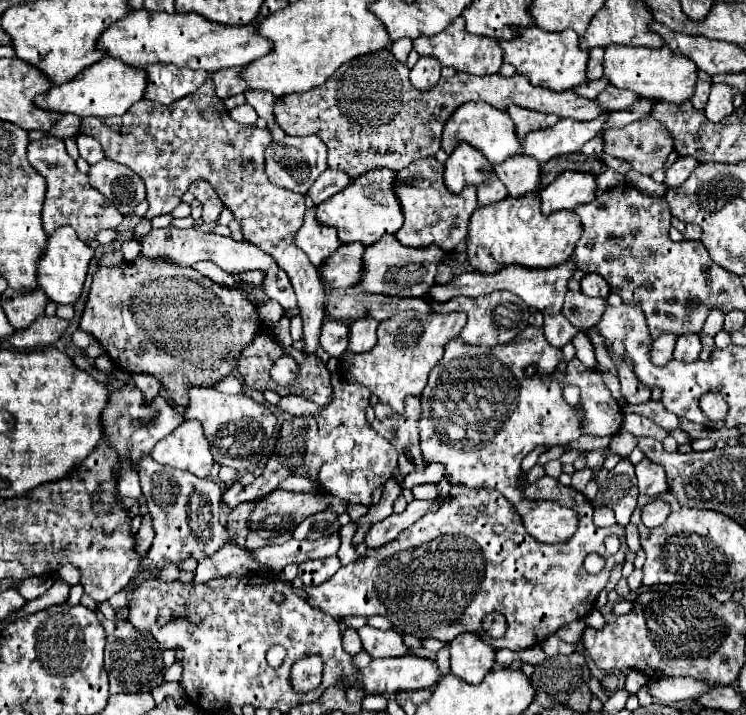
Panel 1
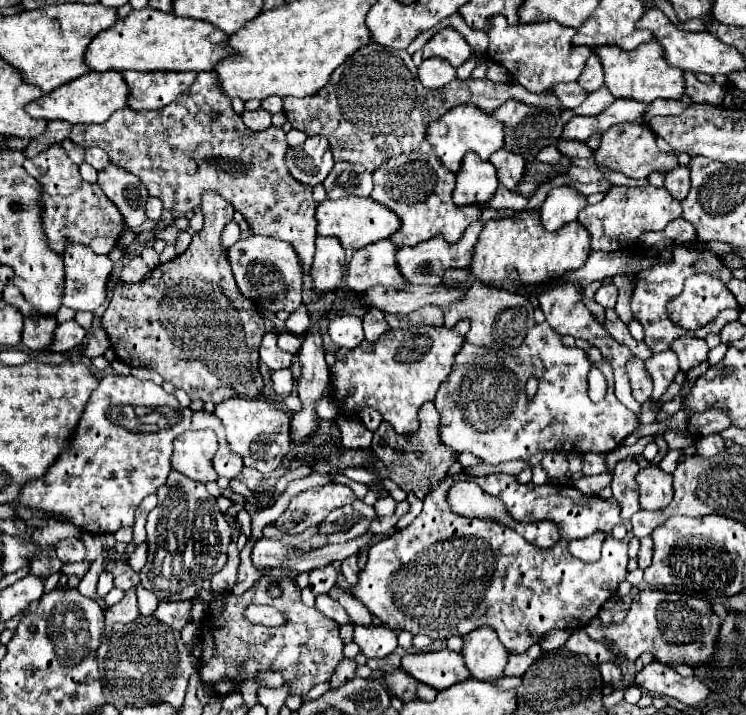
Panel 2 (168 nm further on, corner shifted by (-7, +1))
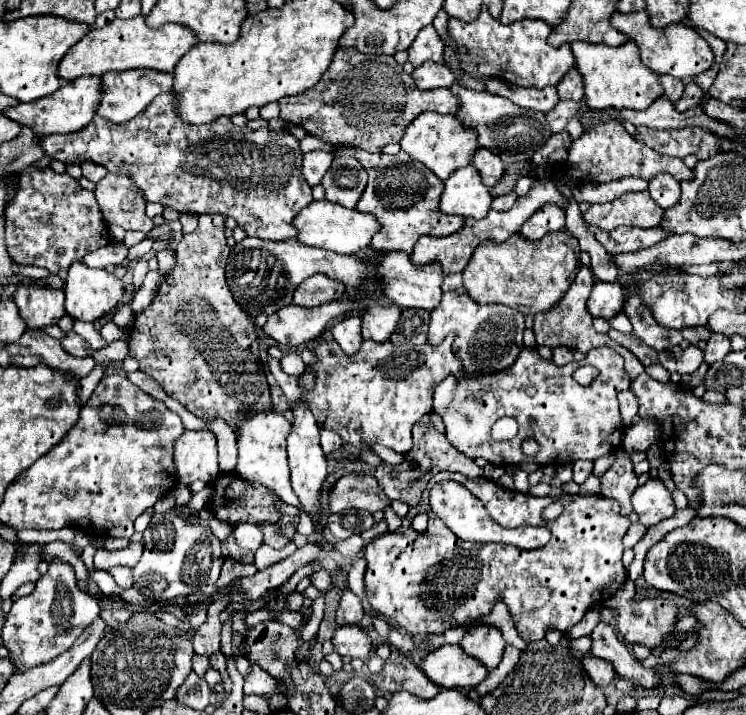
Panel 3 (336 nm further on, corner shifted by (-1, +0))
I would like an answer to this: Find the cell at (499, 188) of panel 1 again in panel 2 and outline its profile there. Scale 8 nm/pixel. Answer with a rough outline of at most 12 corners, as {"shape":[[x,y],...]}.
{"shape":[[498,186],[492,202],[494,210],[526,210],[528,198]]}

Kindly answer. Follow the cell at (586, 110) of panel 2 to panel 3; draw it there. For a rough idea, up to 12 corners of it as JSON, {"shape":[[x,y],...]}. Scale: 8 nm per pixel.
{"shape":[[560,101],[546,113],[552,133],[564,131],[584,101]]}

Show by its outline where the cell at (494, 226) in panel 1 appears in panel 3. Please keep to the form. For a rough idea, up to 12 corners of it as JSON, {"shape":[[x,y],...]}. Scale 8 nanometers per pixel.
{"shape":[[564,231],[486,241],[462,273],[470,299],[548,311],[580,267]]}

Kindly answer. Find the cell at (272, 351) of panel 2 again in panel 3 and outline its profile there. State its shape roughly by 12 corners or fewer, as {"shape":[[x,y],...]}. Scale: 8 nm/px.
{"shape":[[440,345],[314,347],[310,391],[270,371],[294,409],[360,457],[412,447],[434,387],[462,373]]}

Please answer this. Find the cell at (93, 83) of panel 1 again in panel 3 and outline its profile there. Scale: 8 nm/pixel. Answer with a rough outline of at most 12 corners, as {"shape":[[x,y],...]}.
{"shape":[[100,77],[4,111],[38,135],[74,133],[96,115]]}

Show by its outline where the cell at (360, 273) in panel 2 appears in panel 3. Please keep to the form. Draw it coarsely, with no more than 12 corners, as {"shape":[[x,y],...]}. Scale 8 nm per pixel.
{"shape":[[406,253],[378,255],[386,297],[432,311],[442,299],[440,263],[414,265]]}

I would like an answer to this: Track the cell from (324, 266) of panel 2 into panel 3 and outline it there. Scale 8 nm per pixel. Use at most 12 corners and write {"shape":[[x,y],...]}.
{"shape":[[326,275],[308,277],[294,305],[312,309],[340,301],[344,285]]}

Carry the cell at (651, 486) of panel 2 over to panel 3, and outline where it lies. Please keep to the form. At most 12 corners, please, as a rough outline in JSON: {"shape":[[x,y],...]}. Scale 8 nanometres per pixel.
{"shape":[[650,479],[632,495],[644,527],[676,513],[672,495],[660,479]]}

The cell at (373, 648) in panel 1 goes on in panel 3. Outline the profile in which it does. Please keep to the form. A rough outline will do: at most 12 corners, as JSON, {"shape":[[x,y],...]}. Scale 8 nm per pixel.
{"shape":[[358,625],[338,627],[336,653],[366,661],[374,651]]}

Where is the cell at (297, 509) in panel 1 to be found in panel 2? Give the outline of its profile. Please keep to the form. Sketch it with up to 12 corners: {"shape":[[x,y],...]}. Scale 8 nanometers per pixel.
{"shape":[[346,484],[300,492],[274,522],[284,534],[318,526],[334,508],[352,504]]}

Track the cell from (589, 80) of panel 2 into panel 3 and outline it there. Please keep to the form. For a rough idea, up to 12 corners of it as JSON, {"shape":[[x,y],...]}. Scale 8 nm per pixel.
{"shape":[[572,67],[556,85],[560,99],[584,97],[584,83]]}

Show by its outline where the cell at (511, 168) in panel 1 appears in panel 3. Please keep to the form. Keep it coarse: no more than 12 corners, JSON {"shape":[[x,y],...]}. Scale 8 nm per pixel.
{"shape":[[484,147],[472,165],[486,187],[494,187],[506,169],[500,157]]}

